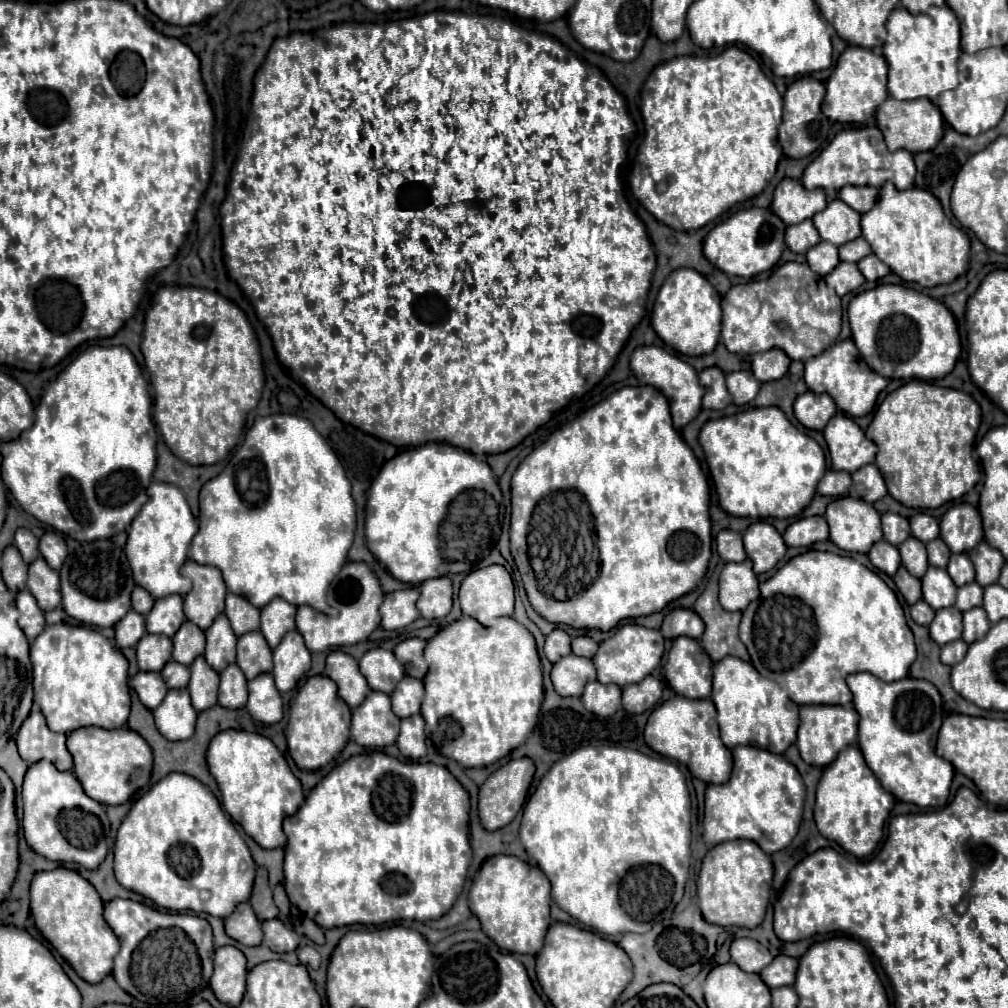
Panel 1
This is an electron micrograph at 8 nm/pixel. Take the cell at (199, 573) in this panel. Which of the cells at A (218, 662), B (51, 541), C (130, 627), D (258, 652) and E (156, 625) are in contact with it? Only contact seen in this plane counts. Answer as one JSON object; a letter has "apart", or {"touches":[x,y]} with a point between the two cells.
{"A":{"touches":[213,621]},"B":"apart","C":"apart","D":"apart","E":{"touches":[182,609]}}

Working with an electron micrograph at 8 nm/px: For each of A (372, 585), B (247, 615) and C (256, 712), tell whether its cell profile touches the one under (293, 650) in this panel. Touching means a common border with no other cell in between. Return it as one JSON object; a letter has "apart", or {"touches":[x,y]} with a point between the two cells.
{"A":{"touches":[303,642]},"B":"apart","C":{"touches":[274,683]}}

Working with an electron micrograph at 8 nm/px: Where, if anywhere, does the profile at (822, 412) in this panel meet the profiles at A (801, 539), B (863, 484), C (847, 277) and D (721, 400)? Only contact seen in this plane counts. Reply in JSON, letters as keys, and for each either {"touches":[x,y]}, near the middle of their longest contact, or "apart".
{"A":"apart","B":"apart","C":"apart","D":"apart"}

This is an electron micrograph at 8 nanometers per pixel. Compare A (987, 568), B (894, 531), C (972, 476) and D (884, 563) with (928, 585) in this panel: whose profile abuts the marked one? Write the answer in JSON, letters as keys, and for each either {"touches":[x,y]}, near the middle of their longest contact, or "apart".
{"A":"apart","B":"apart","C":"apart","D":"apart"}

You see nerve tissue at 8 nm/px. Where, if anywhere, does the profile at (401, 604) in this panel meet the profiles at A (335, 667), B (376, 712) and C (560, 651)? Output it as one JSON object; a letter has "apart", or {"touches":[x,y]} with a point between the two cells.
{"A":"apart","B":"apart","C":"apart"}

